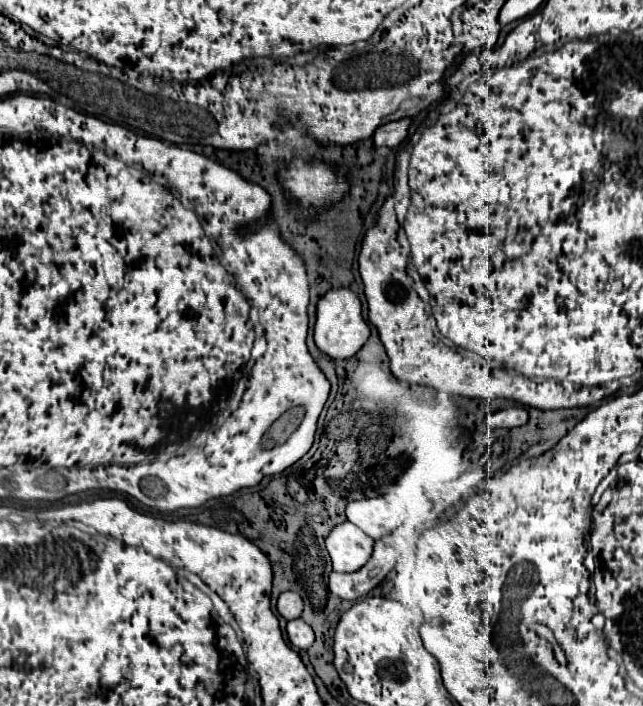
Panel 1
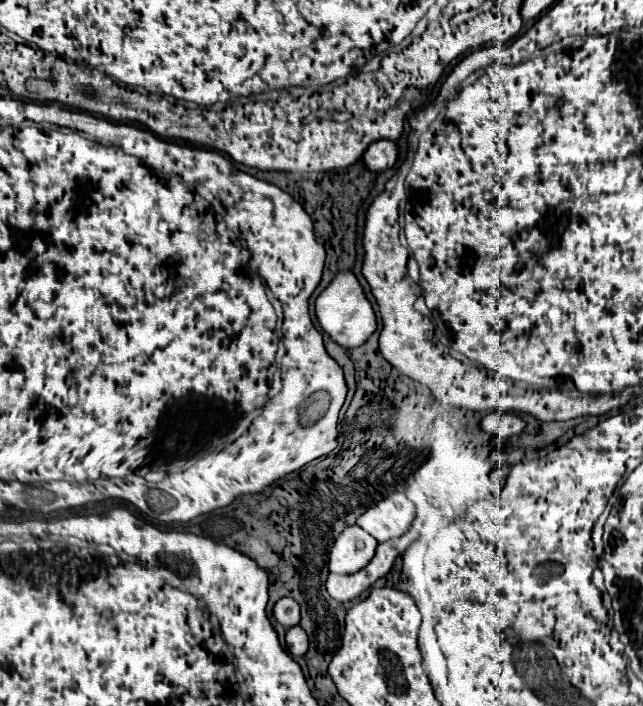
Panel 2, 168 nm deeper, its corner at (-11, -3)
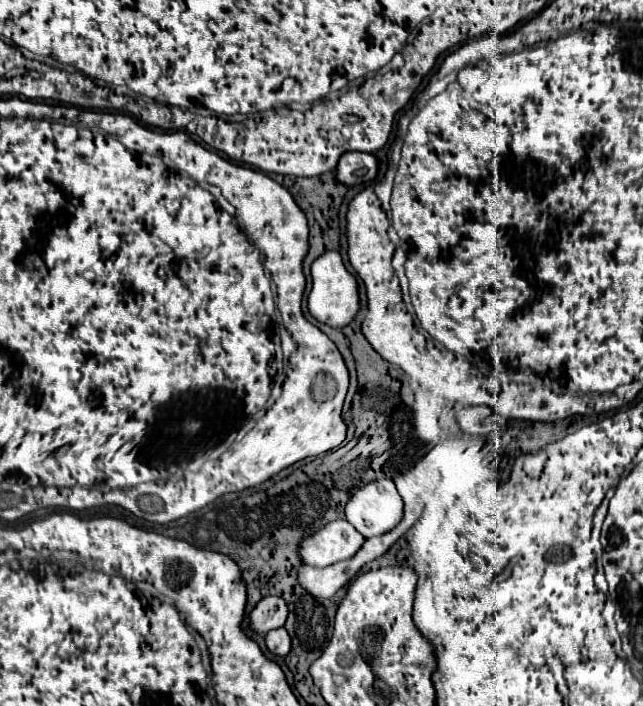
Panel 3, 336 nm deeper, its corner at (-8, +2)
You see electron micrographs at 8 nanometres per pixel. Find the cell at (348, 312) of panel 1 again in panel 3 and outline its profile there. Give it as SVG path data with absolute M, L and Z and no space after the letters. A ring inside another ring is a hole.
M326 251L312 263L312 291L308 295L308 311L316 321L336 329L344 329L358 315L360 311L358 283L354 275L344 267L344 261L338 251Z

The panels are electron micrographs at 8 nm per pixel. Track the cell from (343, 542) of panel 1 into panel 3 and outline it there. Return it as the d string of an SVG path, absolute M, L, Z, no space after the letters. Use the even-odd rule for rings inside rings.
M338 519L328 523L320 533L310 535L300 547L300 555L306 565L328 567L356 555L364 541L364 535L360 535L346 519Z

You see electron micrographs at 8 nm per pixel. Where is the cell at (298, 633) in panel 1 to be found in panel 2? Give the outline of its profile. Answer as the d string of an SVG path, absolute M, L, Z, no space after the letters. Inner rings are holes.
M293 626L293 628L287 630L285 644L287 644L287 652L293 654L293 656L303 656L307 652L307 648L309 648L307 634L299 626Z

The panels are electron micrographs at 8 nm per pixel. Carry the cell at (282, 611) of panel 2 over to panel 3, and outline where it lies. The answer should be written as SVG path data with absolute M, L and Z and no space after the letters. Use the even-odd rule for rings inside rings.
M264 597L250 613L250 627L256 633L268 633L286 623L288 607L280 597Z

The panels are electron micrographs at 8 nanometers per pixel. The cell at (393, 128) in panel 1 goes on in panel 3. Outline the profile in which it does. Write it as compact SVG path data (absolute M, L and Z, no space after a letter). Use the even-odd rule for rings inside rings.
M350 151L340 157L336 167L336 179L346 185L372 181L378 175L378 167L380 167L380 161L374 153Z

